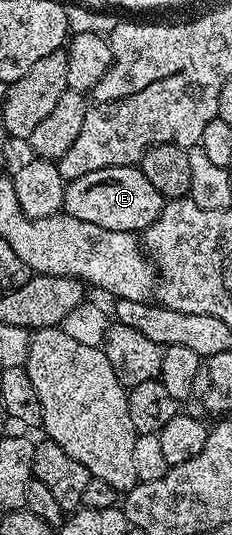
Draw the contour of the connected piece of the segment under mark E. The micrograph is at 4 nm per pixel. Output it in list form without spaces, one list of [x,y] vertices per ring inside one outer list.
[[[139,165],[115,166],[89,172],[67,183],[64,187],[63,213],[86,220],[86,224],[98,224],[98,228],[143,232],[147,226],[154,224],[154,220],[158,220],[165,201],[158,188],[146,180]]]

